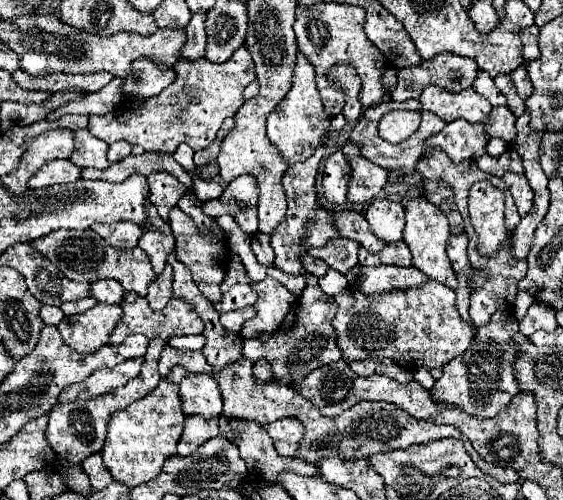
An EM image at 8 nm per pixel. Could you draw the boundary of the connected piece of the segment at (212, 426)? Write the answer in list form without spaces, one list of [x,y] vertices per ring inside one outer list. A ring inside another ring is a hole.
[[[189,415],[189,417],[185,417],[185,429],[179,439],[177,453],[185,457],[185,455],[193,453],[199,445],[203,445],[205,441],[209,441],[217,435],[219,435],[219,419],[205,421],[205,417]]]

